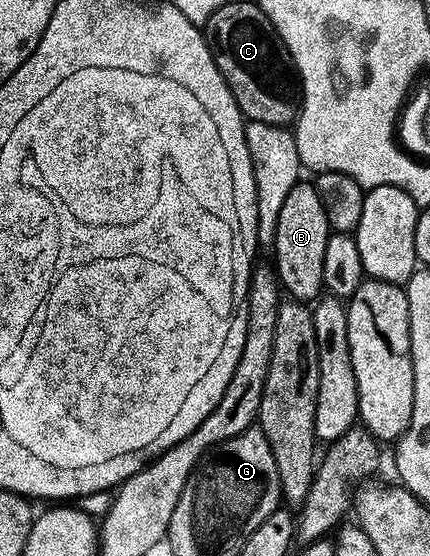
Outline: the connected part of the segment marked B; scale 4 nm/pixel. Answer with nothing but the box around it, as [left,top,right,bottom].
[271,181,330,304]

